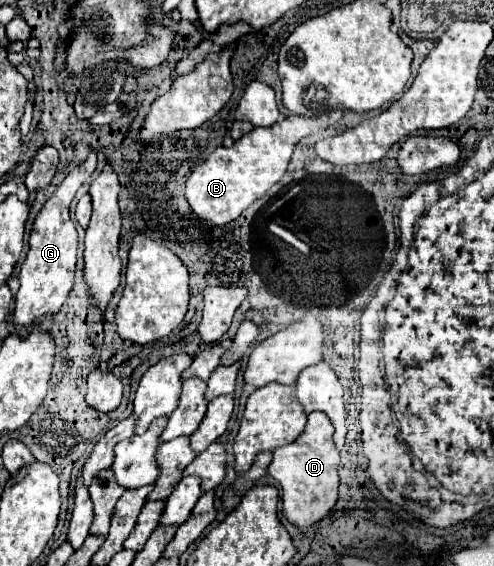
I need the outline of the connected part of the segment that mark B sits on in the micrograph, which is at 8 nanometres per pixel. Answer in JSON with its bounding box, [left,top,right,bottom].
[185,115,321,227]

